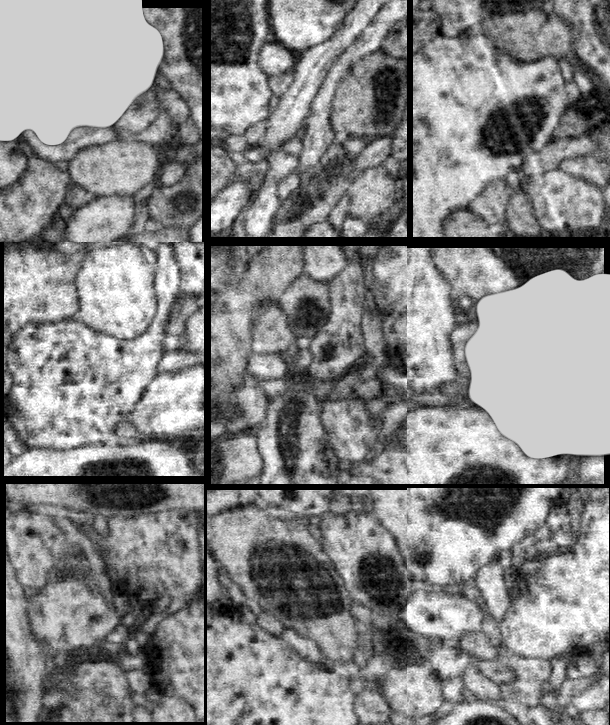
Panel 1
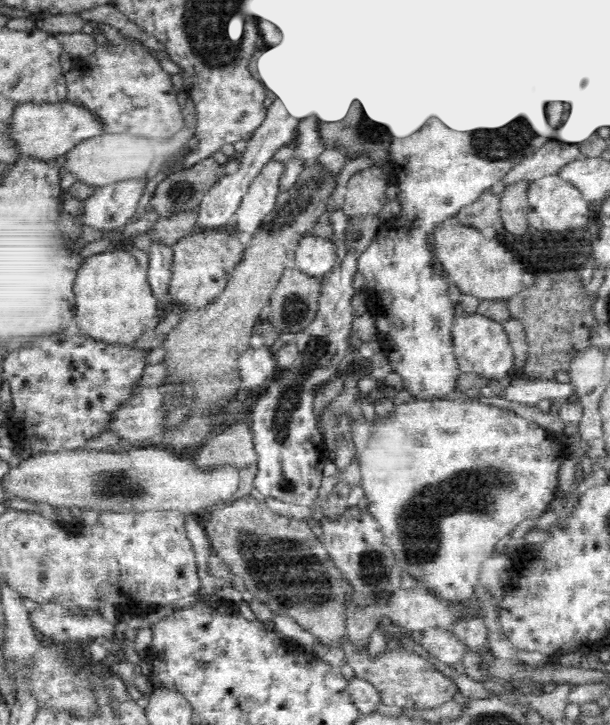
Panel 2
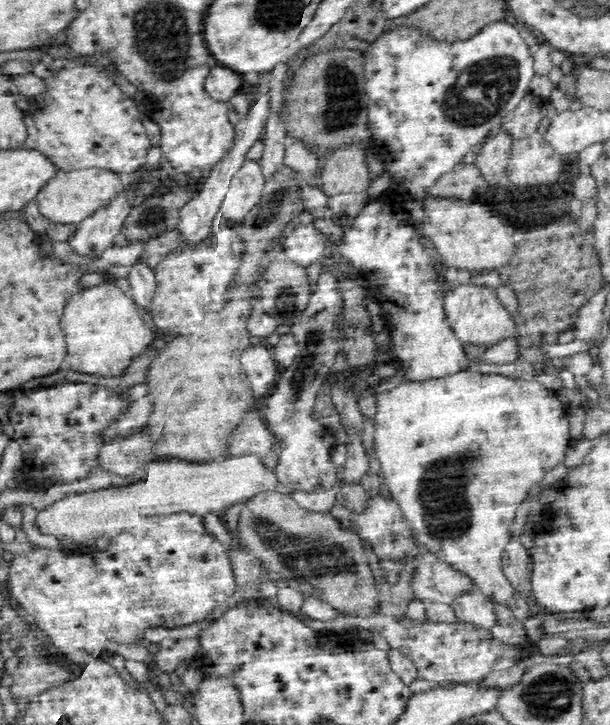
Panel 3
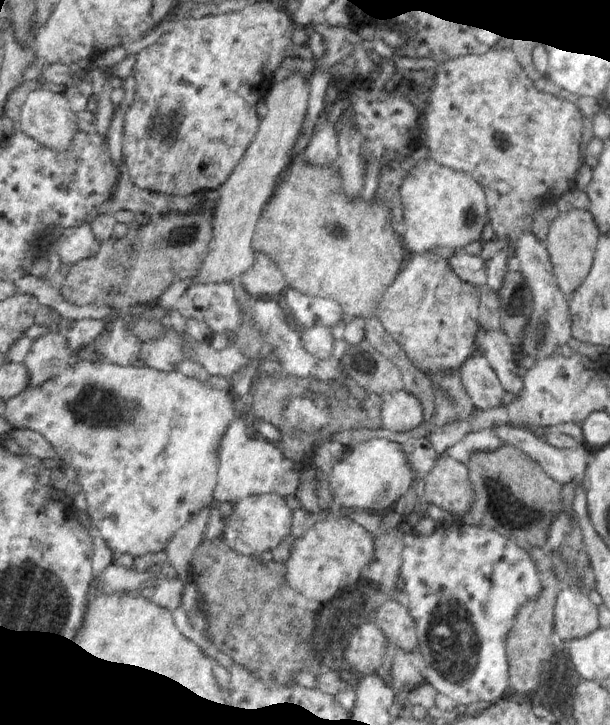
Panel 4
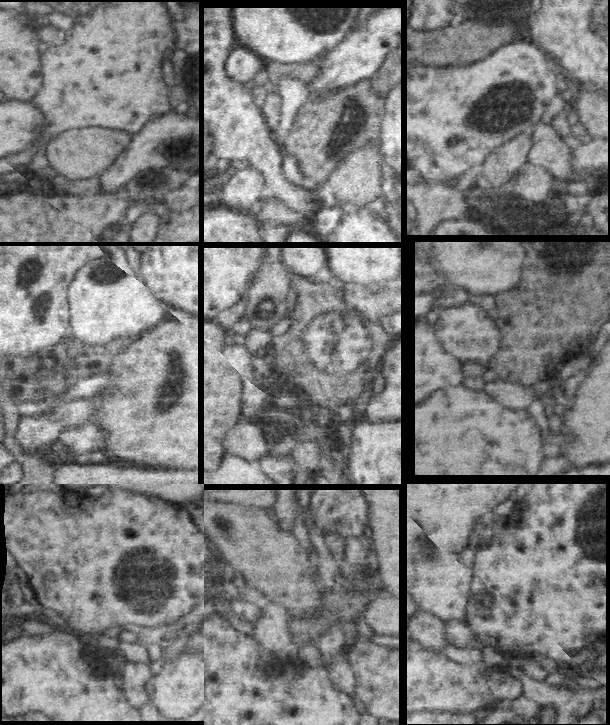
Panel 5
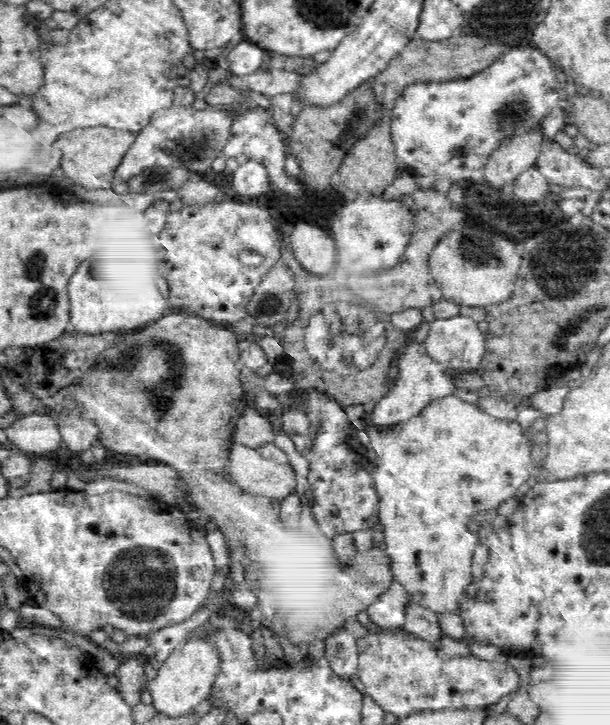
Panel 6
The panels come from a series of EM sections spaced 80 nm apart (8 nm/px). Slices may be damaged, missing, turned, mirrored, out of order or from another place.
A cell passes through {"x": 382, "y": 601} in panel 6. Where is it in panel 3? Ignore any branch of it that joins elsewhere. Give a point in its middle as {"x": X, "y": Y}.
{"x": 434, "y": 582}

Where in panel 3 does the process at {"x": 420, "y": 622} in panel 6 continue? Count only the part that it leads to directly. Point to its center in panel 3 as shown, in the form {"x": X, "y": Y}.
{"x": 473, "y": 607}

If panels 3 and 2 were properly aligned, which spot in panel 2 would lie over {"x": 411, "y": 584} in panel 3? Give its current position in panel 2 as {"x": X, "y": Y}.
{"x": 377, "y": 605}

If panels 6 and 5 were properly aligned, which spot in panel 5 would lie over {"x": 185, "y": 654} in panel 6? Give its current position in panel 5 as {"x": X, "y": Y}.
{"x": 188, "y": 651}

